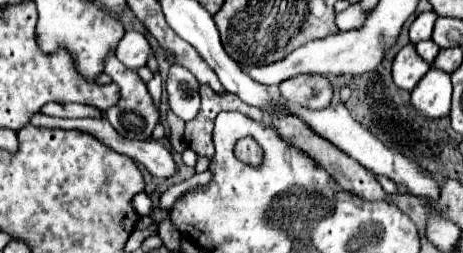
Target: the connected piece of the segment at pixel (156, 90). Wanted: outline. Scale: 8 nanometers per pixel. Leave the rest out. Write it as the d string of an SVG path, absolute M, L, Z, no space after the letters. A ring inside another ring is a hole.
M159 74L153 76L153 80L147 84L149 88L149 94L153 96L153 104L157 104L157 108L161 106L161 94L163 94L163 80Z

